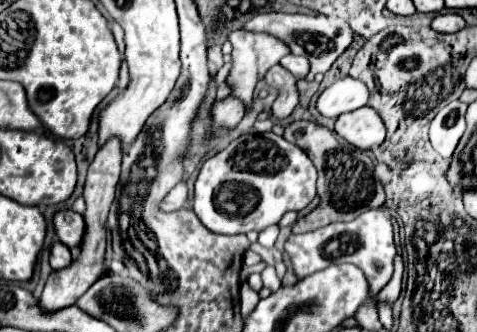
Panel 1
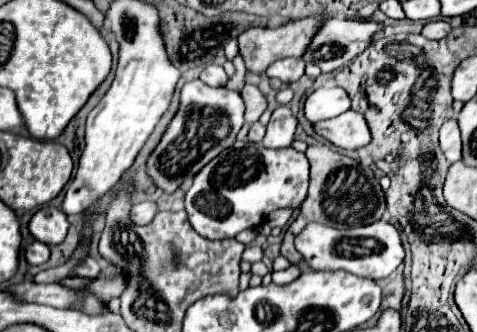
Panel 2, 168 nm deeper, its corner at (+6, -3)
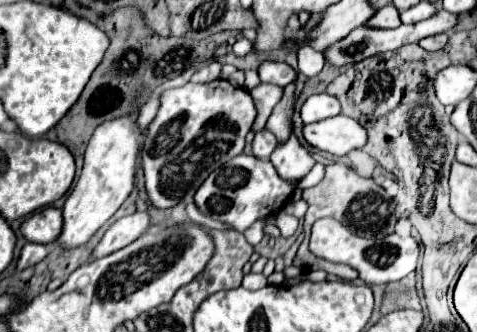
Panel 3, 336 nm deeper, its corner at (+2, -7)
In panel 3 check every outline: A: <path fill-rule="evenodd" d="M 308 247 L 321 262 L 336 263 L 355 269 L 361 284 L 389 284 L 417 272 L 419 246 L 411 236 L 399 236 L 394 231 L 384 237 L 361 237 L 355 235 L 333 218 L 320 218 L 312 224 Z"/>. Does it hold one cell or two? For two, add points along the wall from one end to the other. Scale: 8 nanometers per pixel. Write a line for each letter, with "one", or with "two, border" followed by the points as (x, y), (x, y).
A: one

